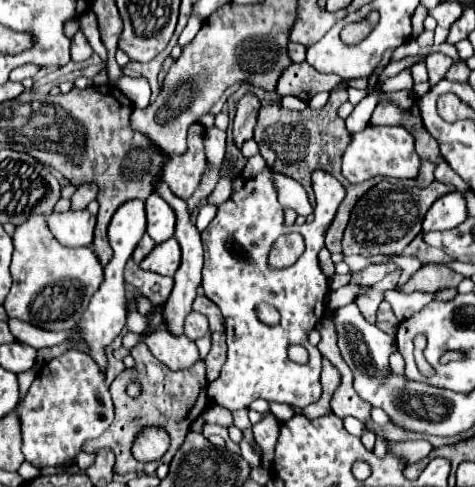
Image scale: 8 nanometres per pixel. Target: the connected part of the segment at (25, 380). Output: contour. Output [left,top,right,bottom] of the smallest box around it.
[17,363,37,403]

